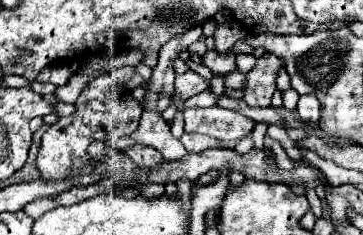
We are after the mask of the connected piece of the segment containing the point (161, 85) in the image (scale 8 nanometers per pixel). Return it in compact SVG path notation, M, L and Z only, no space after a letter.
M196 26L192 30L188 30L186 34L180 34L176 38L172 38L166 46L162 46L162 50L158 52L158 66L154 68L152 72L152 78L150 78L150 90L142 102L144 108L152 108L156 110L156 100L158 100L158 94L164 92L164 94L172 94L174 90L174 60L180 58L180 54L184 50L188 50L188 46L192 42L196 42L198 38L202 36L202 26Z

